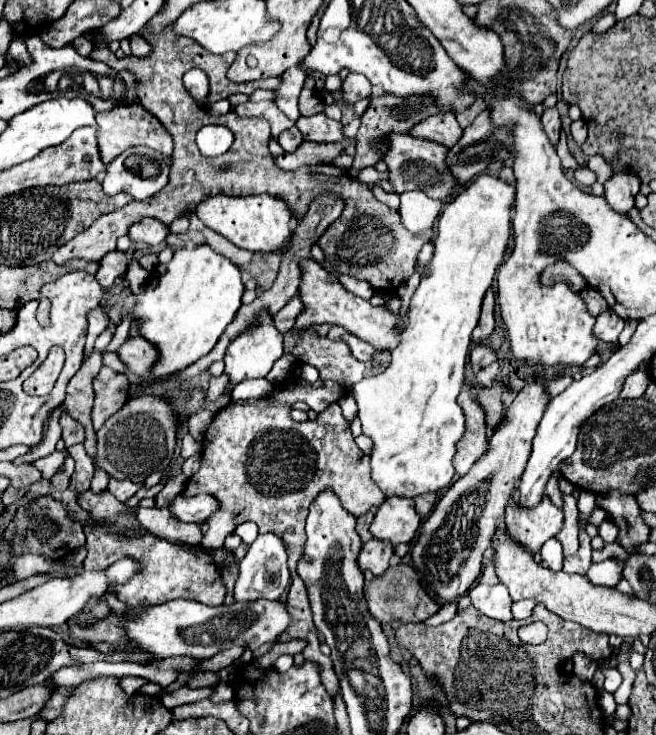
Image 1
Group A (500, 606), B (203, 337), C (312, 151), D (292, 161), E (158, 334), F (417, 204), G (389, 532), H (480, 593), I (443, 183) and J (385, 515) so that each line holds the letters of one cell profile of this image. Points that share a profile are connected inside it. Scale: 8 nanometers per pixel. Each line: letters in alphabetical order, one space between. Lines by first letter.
A H
B E
C D
F
G J
I

